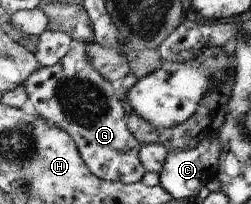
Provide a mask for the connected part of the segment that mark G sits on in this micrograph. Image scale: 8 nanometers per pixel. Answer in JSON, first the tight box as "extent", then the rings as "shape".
{"extent":[22,39,146,183],"shape":[[[73,39],[68,54],[49,67],[40,66],[22,86],[38,116],[64,129],[78,145],[92,173],[105,181],[138,183],[146,174],[139,156],[142,146],[124,120],[124,106],[117,85],[106,80],[88,58],[90,43]]]}

